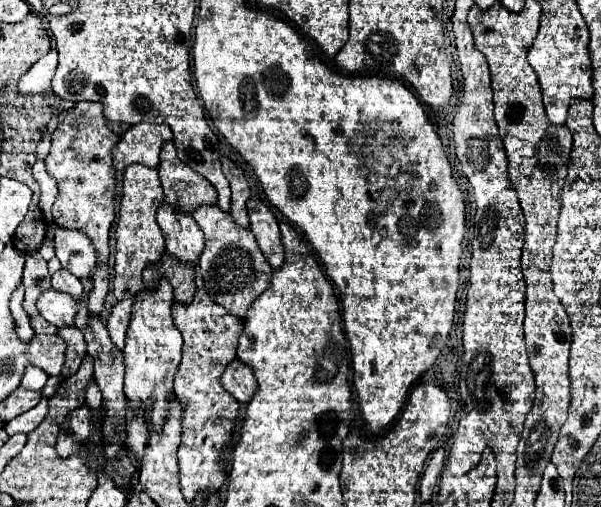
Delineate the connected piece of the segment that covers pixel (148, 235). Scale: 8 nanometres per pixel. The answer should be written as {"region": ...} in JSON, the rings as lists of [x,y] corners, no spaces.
{"region":[[[129,165],[123,173],[123,197],[119,209],[119,223],[117,223],[117,253],[115,253],[115,297],[127,299],[137,295],[143,289],[141,273],[149,263],[155,263],[165,253],[163,233],[155,221],[155,211],[163,203],[163,187],[157,175],[157,169],[145,165]]]}

